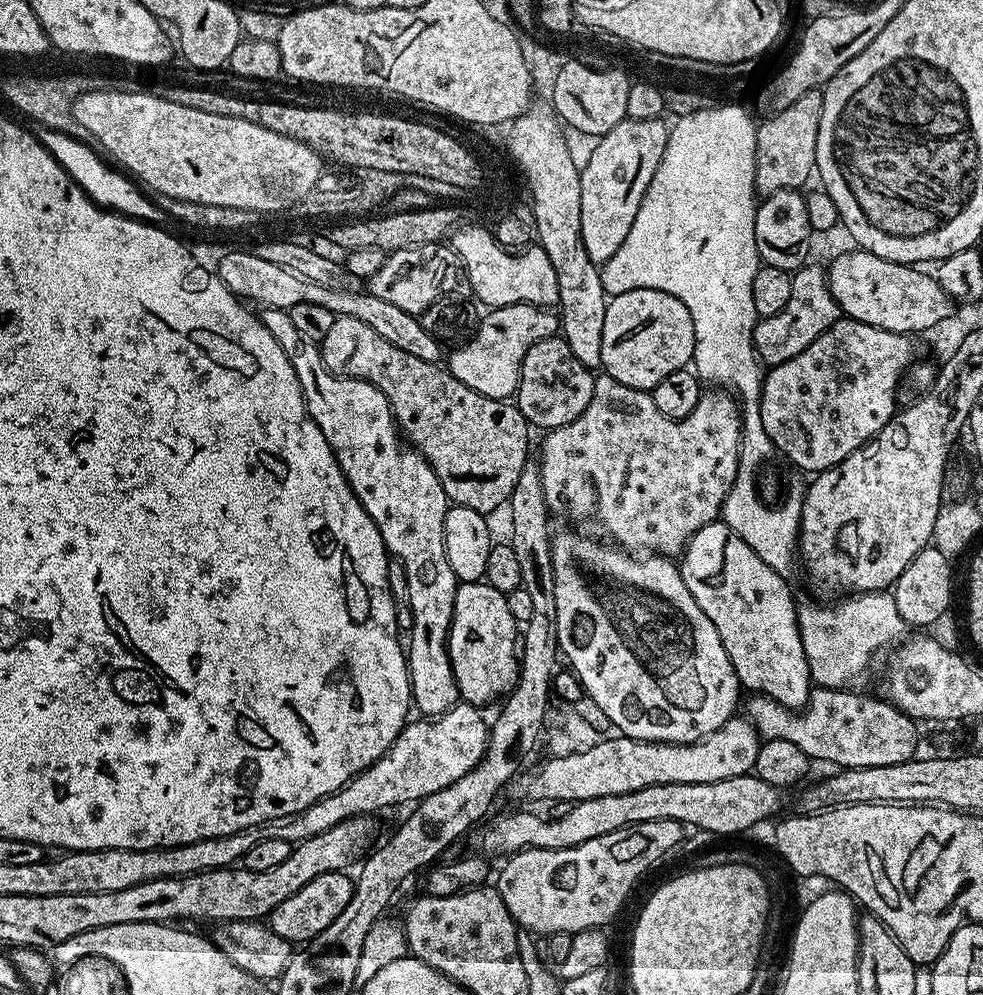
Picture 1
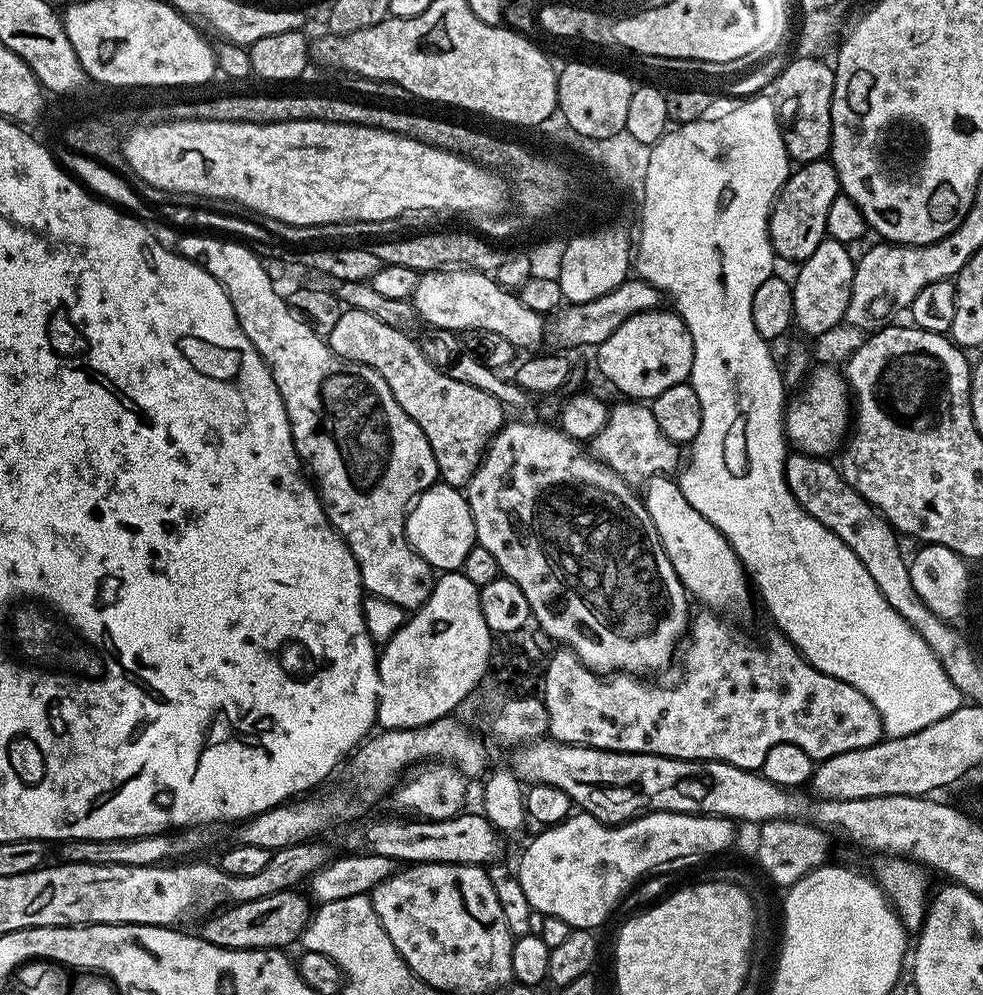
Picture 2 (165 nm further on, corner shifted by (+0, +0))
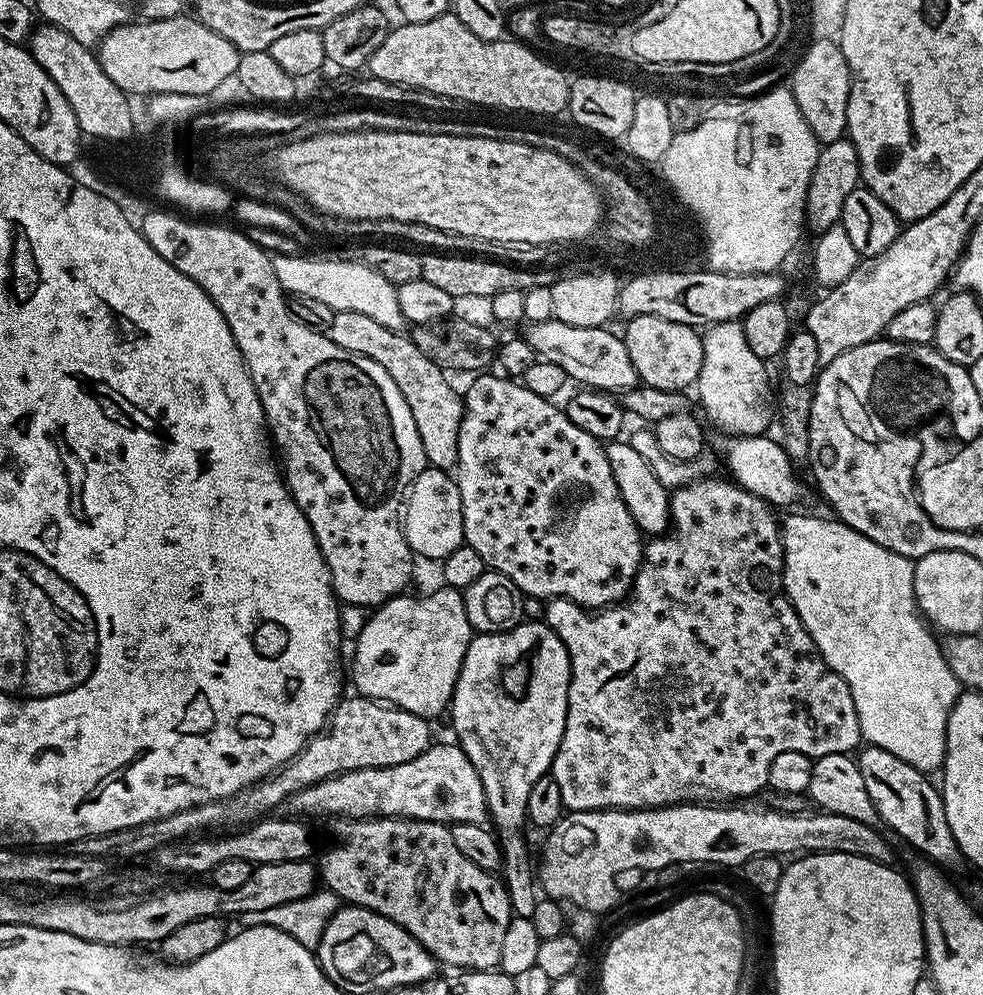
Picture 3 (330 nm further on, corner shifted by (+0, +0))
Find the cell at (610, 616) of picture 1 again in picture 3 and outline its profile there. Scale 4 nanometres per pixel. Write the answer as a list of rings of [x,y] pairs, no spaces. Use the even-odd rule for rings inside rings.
[[[480,374],[463,393],[464,417],[460,423],[458,434],[458,458],[454,469],[454,479],[460,497],[462,498],[462,518],[464,519],[464,543],[470,545],[478,554],[482,554],[485,565],[491,571],[506,574],[525,597],[537,596],[540,602],[547,602],[557,598],[572,600],[589,610],[599,610],[614,604],[619,604],[632,590],[636,580],[636,572],[640,562],[644,559],[645,541],[642,539],[640,528],[634,522],[622,494],[618,490],[618,482],[614,482],[614,470],[610,470],[608,453],[605,445],[595,440],[586,430],[578,430],[574,422],[570,422],[567,411],[563,407],[555,408],[553,401],[546,396],[534,394],[525,388],[523,383],[509,378],[504,374]]]

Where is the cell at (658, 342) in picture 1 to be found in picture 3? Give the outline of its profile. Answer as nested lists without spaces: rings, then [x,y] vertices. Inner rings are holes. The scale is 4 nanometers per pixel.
[[[635,316],[623,326],[624,345],[630,350],[630,362],[634,362],[634,370],[640,375],[640,384],[649,384],[658,390],[684,392],[699,381],[704,341],[697,329],[653,316]]]

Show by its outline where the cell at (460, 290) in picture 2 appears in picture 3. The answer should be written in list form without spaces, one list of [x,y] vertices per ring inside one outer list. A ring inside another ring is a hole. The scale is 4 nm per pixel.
[[[550,319],[546,322],[531,322],[522,332],[524,341],[536,351],[537,357],[562,366],[569,381],[577,380],[580,386],[597,392],[619,394],[637,387],[640,375],[630,362],[630,350],[626,350],[623,335],[611,332],[611,327],[570,326],[570,322]]]

